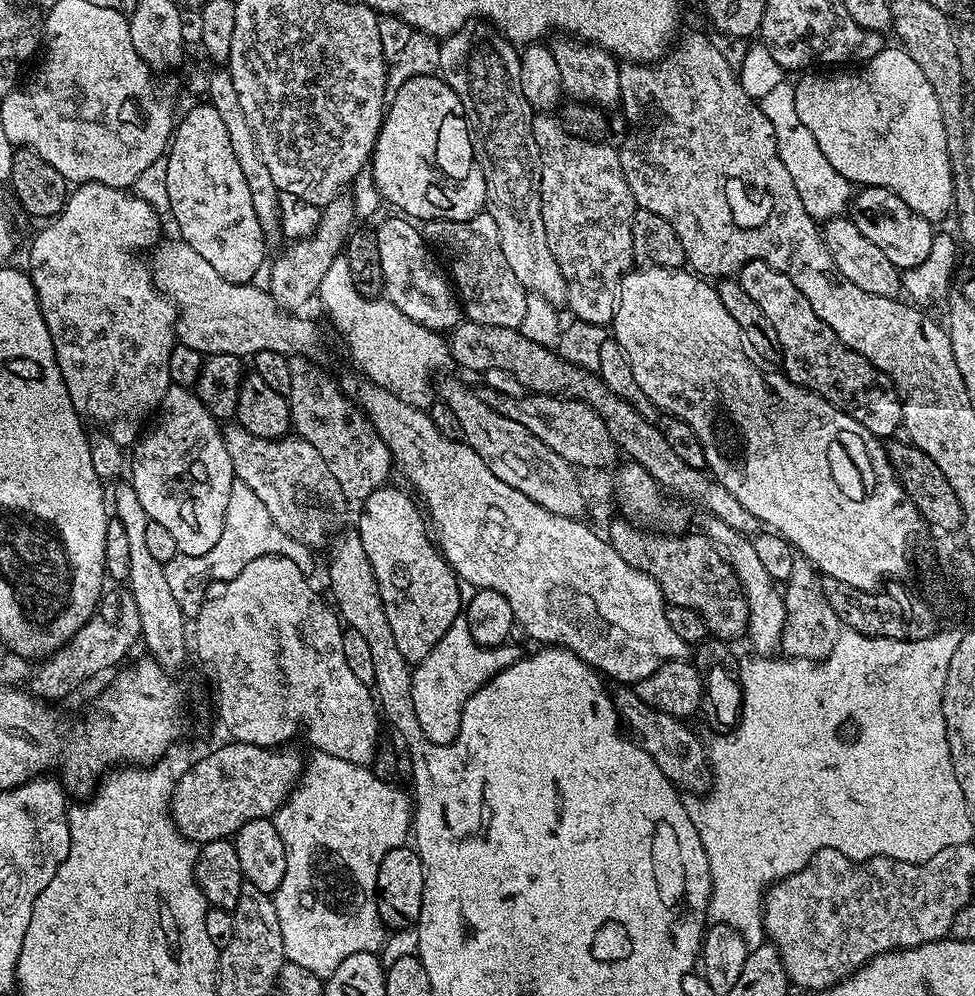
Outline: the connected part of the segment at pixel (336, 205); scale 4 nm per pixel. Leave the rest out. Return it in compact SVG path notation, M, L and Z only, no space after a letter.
M348 194L335 196L329 204L320 208L320 221L314 230L304 240L297 240L287 245L288 249L277 258L267 269L268 284L266 291L272 295L274 302L283 310L293 314L303 313L308 303L313 303L314 297L320 291L322 278L326 278L326 270L343 253L344 244L353 231L356 220L356 204Z

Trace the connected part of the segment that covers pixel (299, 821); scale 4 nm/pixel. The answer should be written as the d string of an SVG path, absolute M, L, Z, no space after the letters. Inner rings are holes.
M313 751L312 757L307 757L304 771L300 774L300 783L293 788L288 795L284 805L276 811L274 823L278 834L282 838L282 846L286 846L286 874L282 874L282 882L275 885L274 903L278 914L278 926L282 930L282 946L289 964L297 964L306 970L314 970L322 978L327 978L332 971L336 970L340 962L350 957L350 954L362 954L371 952L376 948L375 944L380 940L382 925L380 922L380 911L376 905L376 883L378 882L378 870L382 866L382 858L395 848L405 847L410 840L410 829L412 827L413 805L407 791L400 788L392 789L391 783L385 782L381 777L373 774L367 767L358 764L349 764L346 760L336 760L332 756Z

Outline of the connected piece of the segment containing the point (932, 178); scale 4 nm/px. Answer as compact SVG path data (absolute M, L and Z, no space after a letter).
M886 46L881 52L874 54L874 58L870 58L867 62L861 63L851 70L836 70L833 71L836 72L833 76L819 76L816 72L819 71L809 71L807 74L801 75L804 77L800 81L795 81L794 110L798 110L798 118L802 118L802 126L806 126L806 130L810 130L810 134L814 134L814 142L818 142L822 154L826 154L826 162L830 162L830 166L834 166L834 170L838 170L838 174L842 174L842 178L846 178L853 186L885 188L898 194L898 198L902 198L902 202L906 202L906 206L910 206L910 210L914 210L914 214L922 214L922 218L939 222L944 215L949 215L953 211L954 178L951 177L950 159L946 150L946 135L942 126L941 111L938 110L938 101L934 96L933 87L922 74L918 63L910 58L907 50L901 46L894 46L894 48Z

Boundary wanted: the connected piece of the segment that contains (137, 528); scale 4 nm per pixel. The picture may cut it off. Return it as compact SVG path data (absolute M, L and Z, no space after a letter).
M131 483L119 484L115 485L117 488L113 492L111 489L110 504L114 509L114 519L122 522L122 527L126 529L126 539L130 546L130 574L126 588L138 606L142 644L148 647L147 655L159 662L165 672L176 674L183 666L184 659L190 656L190 636L186 628L184 632L185 609L170 594L170 584L166 582L164 565L155 560L146 547L145 531L149 519L146 510L142 510L142 502L138 502L138 494L134 494Z

